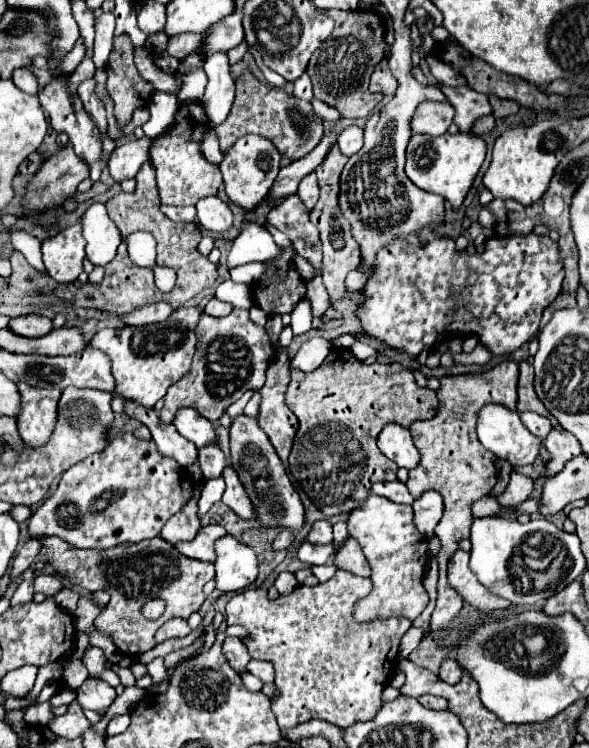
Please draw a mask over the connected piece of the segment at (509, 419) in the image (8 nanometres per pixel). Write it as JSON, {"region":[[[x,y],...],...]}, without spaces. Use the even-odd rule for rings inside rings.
{"region":[[[486,404],[478,414],[478,438],[494,456],[508,460],[512,466],[532,464],[538,458],[542,442],[536,442],[520,422],[518,412],[502,404]]]}

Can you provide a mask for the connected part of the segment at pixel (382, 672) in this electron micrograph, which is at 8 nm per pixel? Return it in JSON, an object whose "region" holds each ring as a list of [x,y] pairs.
{"region":[[[336,570],[328,582],[316,586],[298,586],[292,594],[280,596],[276,600],[268,600],[266,588],[258,588],[240,592],[228,602],[228,624],[244,626],[252,634],[252,638],[244,642],[250,656],[274,664],[278,696],[272,700],[272,710],[282,732],[288,732],[290,728],[314,718],[340,728],[348,728],[356,720],[372,720],[380,710],[382,690],[388,682],[388,674],[398,664],[400,638],[410,628],[410,622],[406,618],[376,618],[372,622],[356,622],[354,604],[366,598],[370,590],[370,578],[360,578],[350,572]]]}

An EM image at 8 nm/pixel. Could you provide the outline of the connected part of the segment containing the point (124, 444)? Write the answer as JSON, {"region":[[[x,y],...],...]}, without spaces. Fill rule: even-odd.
{"region":[[[118,432],[108,440],[104,450],[80,460],[72,468],[68,468],[54,494],[44,500],[44,504],[30,518],[30,536],[58,536],[66,540],[74,548],[98,548],[108,550],[120,544],[134,544],[142,540],[156,538],[162,526],[170,516],[180,512],[188,498],[192,498],[194,478],[186,468],[182,468],[176,460],[166,458],[158,452],[152,440],[144,440],[134,436],[132,432]]]}

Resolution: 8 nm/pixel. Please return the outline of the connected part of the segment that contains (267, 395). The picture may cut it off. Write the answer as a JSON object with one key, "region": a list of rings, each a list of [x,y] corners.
{"region":[[[282,350],[266,372],[266,384],[260,390],[262,404],[258,414],[258,424],[270,438],[280,460],[286,464],[292,448],[292,440],[298,430],[298,418],[288,410],[284,402],[286,388],[290,384],[290,356]]]}

